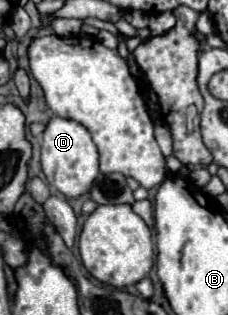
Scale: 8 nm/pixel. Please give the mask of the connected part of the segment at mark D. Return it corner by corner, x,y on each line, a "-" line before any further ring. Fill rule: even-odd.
52,117
42,135
41,169
48,183
66,197
80,197
98,175
98,151
88,129
64,117

